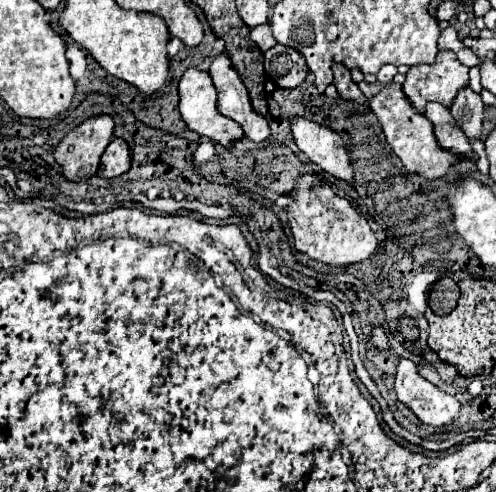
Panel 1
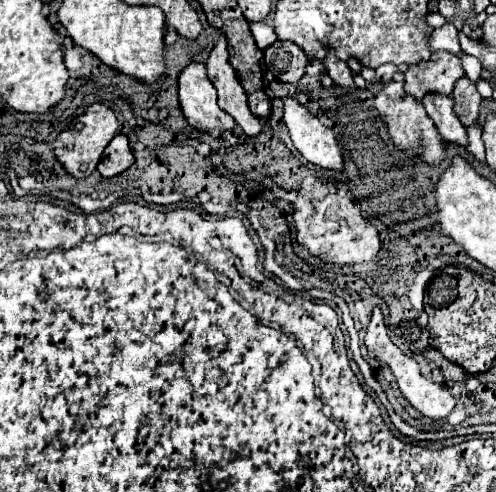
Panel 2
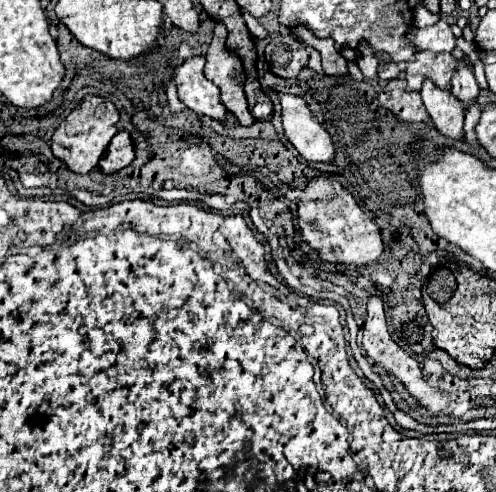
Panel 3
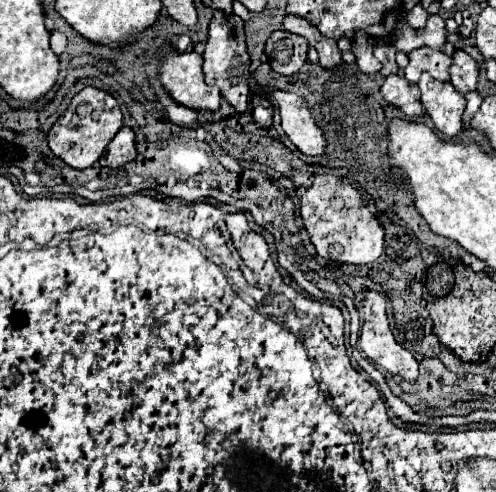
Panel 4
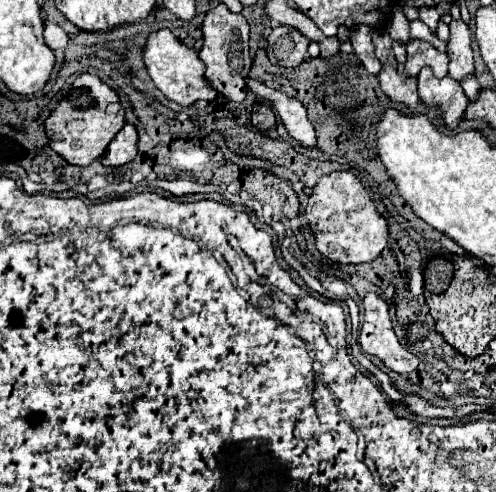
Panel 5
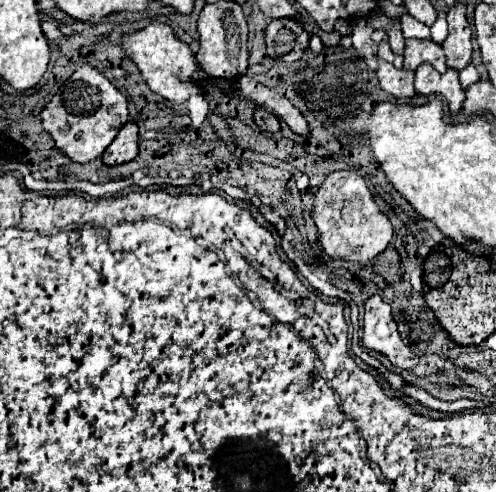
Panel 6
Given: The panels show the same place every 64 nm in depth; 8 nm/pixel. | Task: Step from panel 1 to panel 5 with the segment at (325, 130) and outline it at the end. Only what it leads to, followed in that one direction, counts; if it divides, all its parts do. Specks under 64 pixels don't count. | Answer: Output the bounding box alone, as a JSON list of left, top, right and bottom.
[246,78,316,146]

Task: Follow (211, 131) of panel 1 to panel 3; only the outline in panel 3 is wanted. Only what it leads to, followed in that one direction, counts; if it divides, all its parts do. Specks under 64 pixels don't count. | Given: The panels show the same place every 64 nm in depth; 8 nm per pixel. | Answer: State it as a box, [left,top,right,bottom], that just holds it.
[174,56,226,120]

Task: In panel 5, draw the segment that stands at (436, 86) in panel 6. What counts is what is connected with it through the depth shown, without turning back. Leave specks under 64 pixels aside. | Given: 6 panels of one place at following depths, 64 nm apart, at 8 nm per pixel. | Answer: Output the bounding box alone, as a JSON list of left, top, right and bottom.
[418,68,468,128]

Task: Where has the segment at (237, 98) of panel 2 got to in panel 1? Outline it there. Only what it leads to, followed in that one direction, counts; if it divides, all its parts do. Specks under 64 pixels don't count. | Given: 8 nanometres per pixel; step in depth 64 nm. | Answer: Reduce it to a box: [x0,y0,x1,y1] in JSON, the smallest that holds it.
[210,52,268,142]

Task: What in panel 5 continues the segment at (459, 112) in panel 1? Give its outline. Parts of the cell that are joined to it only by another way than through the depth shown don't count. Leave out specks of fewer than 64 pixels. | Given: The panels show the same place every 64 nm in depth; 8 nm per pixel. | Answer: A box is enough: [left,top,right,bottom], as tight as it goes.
[446,20,474,80]

